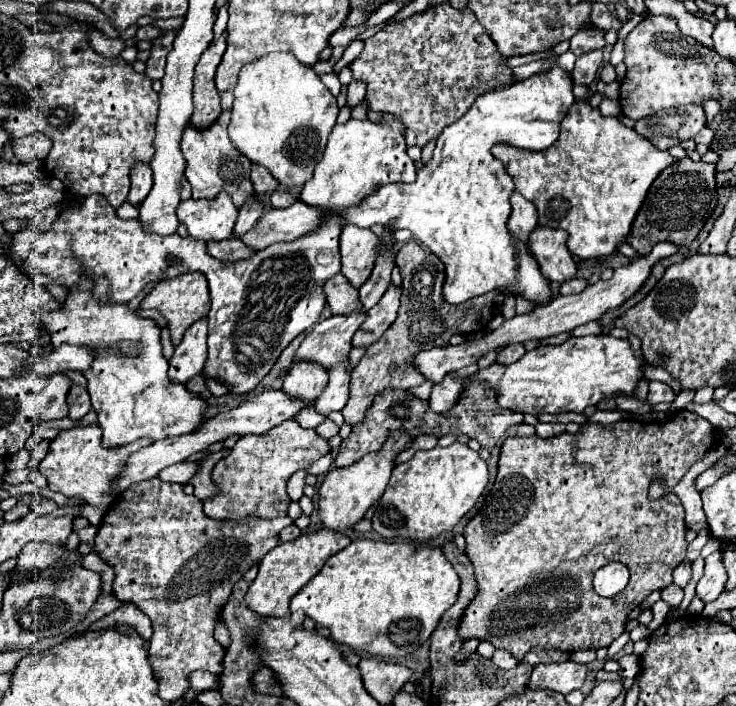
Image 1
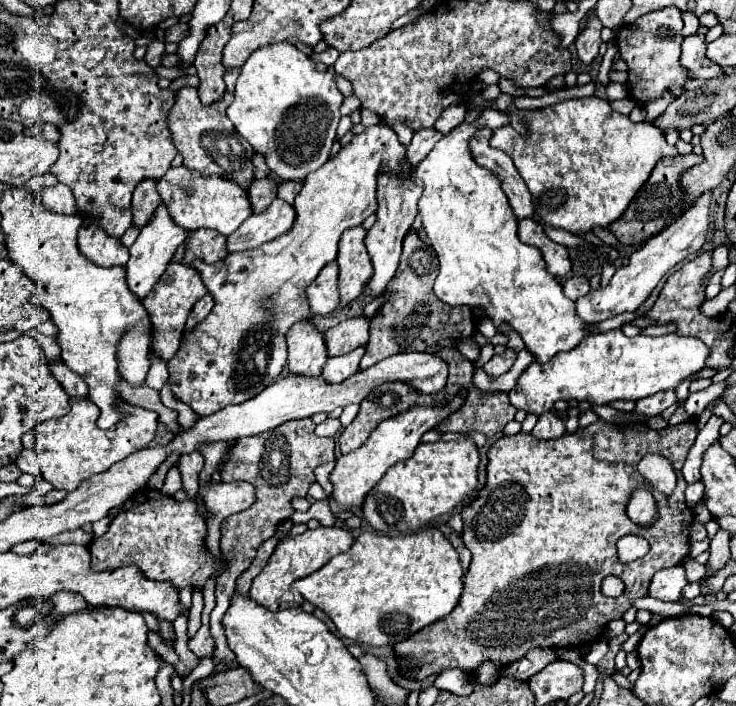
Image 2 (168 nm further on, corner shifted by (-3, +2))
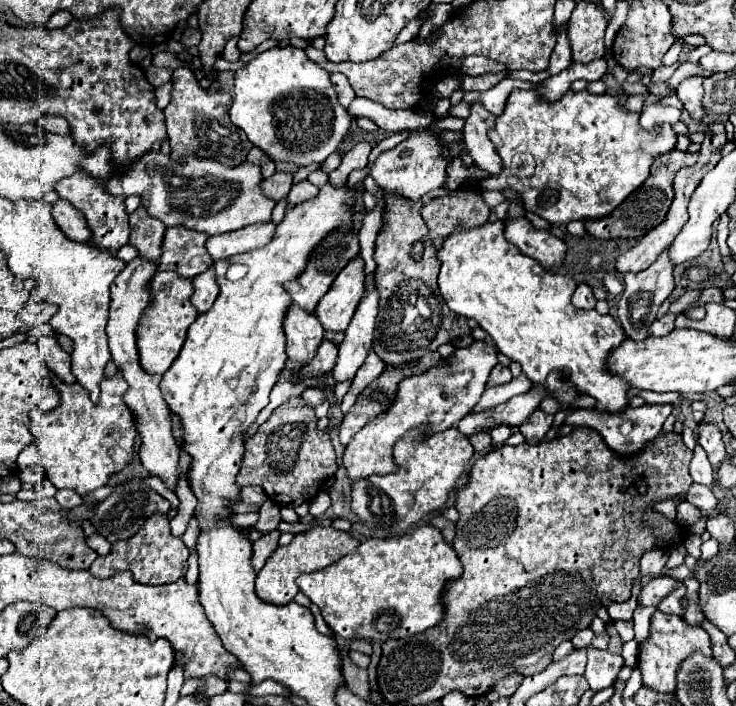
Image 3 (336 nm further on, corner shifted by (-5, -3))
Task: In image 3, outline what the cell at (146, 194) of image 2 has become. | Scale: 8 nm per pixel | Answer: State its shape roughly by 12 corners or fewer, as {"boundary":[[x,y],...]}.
{"boundary":[[140,207],[130,215],[130,245],[160,261],[164,225]]}

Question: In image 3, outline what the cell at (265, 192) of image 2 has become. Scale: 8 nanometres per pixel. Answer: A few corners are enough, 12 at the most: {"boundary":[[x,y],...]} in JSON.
{"boundary":[[274,173],[262,189],[274,201],[288,195],[290,173]]}

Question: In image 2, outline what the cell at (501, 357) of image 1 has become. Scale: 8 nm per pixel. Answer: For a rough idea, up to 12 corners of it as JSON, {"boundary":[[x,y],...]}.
{"boundary":[[506,352],[492,356],[482,368],[488,376],[508,372],[514,358]]}

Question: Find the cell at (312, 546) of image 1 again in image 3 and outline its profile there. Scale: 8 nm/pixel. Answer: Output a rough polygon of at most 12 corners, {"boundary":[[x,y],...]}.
{"boundary":[[312,527],[278,547],[256,577],[266,603],[286,605],[296,577],[352,553],[358,539]]}

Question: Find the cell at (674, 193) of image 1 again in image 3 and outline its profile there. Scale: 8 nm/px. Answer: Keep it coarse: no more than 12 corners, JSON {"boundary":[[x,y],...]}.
{"boundary":[[672,149],[614,213],[584,221],[596,239],[640,239],[670,209],[674,175],[698,153]]}

